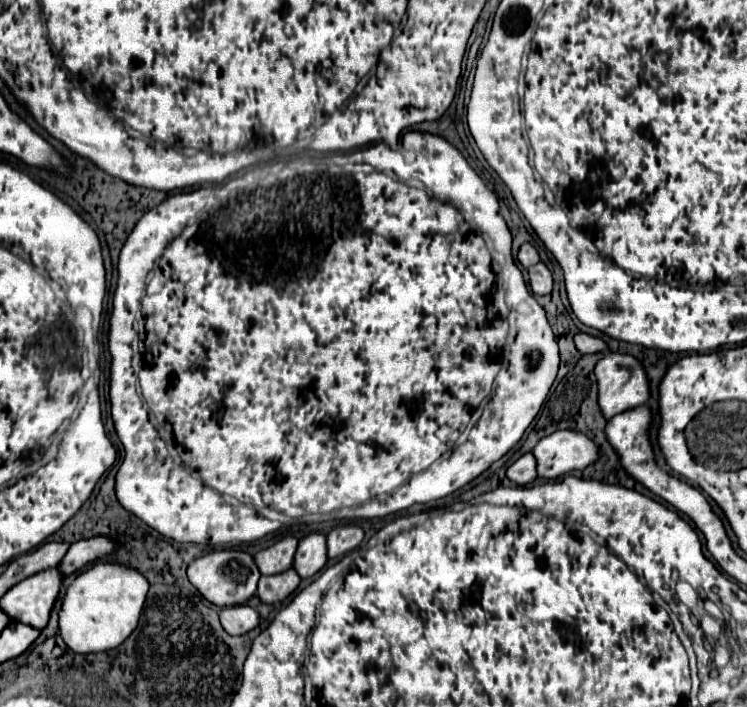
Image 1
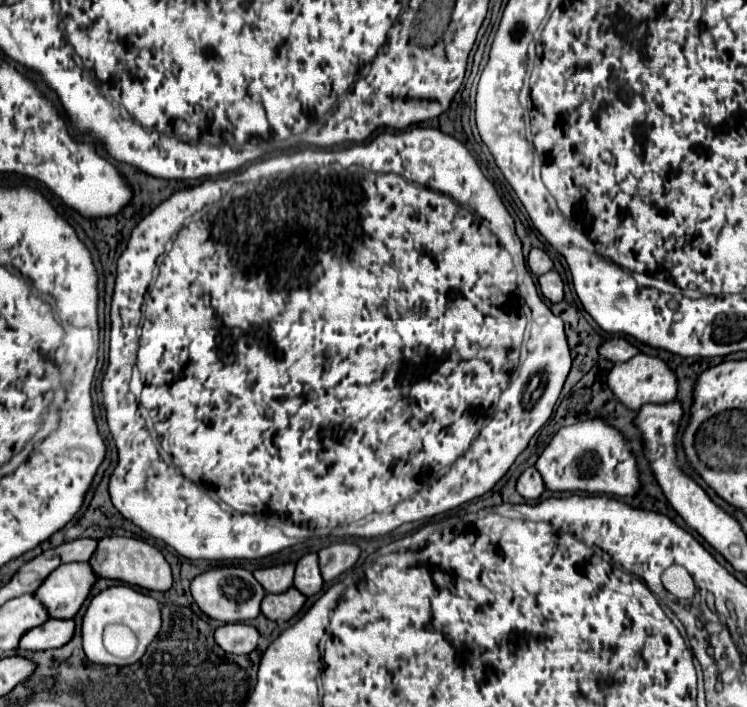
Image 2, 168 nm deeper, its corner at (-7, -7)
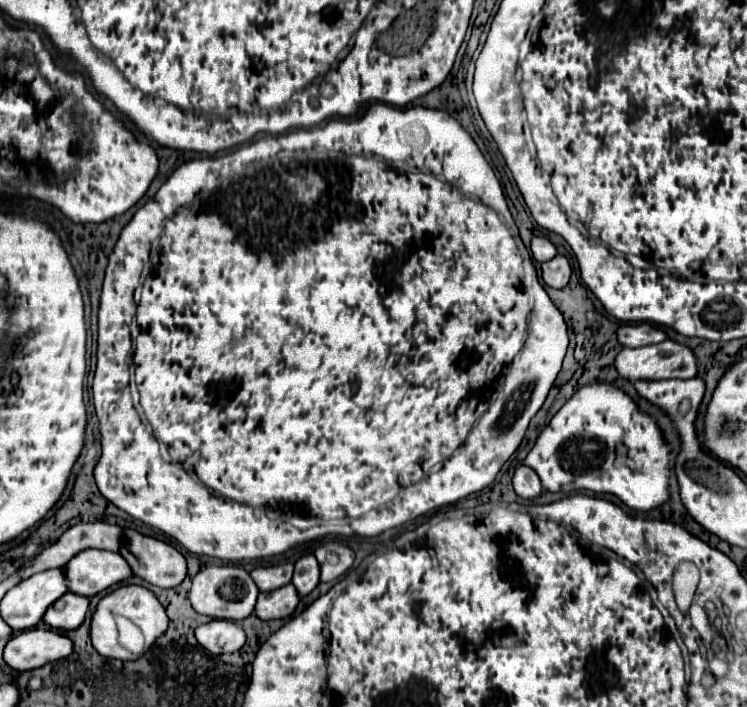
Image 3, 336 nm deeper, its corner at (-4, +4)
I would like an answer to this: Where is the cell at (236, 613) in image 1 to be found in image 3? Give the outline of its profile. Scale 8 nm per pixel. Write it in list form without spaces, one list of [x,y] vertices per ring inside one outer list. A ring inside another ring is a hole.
[[[212,619],[210,623],[200,625],[196,629],[196,639],[204,649],[220,655],[220,653],[238,651],[246,643],[246,633],[234,621]]]

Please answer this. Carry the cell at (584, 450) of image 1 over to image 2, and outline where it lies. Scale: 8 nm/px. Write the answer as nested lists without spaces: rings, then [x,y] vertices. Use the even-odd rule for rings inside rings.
[[[603,418],[581,420],[571,426],[563,426],[547,444],[539,460],[535,462],[547,490],[551,492],[601,492],[621,498],[635,498],[641,490],[641,476],[637,470],[637,458],[631,452],[629,440]]]

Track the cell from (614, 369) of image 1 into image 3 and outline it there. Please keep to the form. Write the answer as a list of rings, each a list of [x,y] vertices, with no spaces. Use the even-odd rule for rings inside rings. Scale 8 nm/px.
[[[670,339],[658,343],[658,345],[646,345],[646,347],[636,347],[636,349],[628,349],[624,347],[616,361],[616,371],[620,377],[628,379],[630,383],[636,381],[658,381],[658,379],[692,379],[696,375],[696,361],[694,361],[694,353],[684,347],[678,345]]]

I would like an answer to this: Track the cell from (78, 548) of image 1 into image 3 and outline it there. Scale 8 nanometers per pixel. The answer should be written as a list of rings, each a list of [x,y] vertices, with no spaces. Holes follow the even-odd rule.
[[[124,529],[122,545],[118,551],[132,573],[156,587],[176,587],[186,577],[186,559],[172,545],[142,535],[132,529]]]

